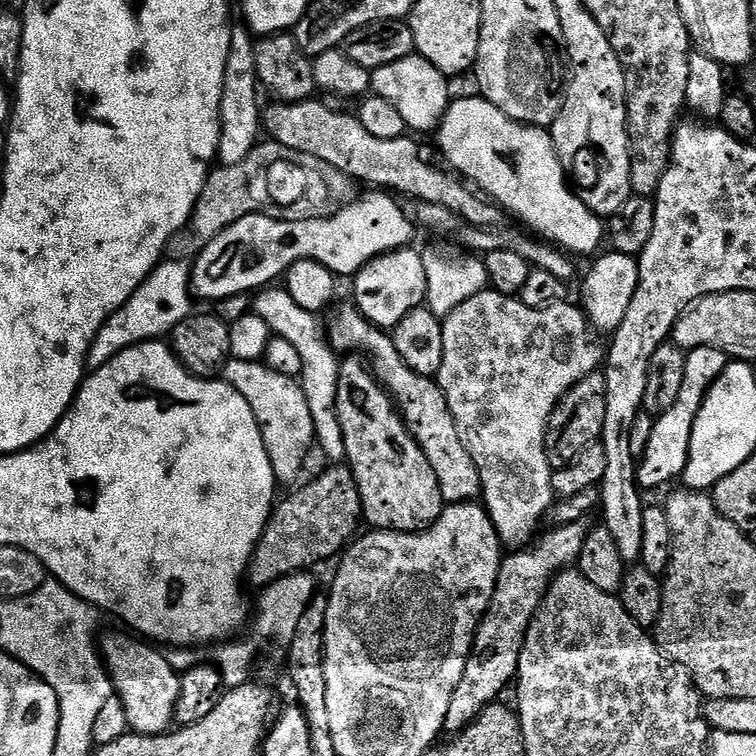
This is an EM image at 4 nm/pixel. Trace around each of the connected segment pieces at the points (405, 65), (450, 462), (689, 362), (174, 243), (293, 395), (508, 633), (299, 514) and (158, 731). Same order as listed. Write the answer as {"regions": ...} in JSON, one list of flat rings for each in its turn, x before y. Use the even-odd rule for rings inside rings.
{"regions":[[[413,54,398,62,390,62,390,66,375,69,372,72,371,91,386,98,386,102,390,102,390,106,394,106,398,114,402,114,405,125,413,133,435,133,448,112,450,103,448,84,450,84,449,77,443,76,426,58]],[[348,302,333,314,332,321,326,324,326,335,333,352,359,354,367,359,388,395,396,401,408,432,426,454,426,462,430,462,434,478,438,478,438,490,442,490,445,505,475,501,481,495,478,466,474,466,474,458,470,458,466,446,462,446,462,438,458,438,458,426,454,426,454,418,439,383,433,377,415,373,398,354,391,335,369,322,355,303]],[[698,347,687,353,684,381,682,381,676,402,655,419,645,454,639,461,637,485,641,489,658,488,674,478,679,479,683,475,689,458,690,436,693,433,698,410,701,409,709,386,721,376,722,370,729,362,730,358,724,351,716,350,713,347]],[[271,138,259,141,242,163,224,164,209,173,187,226,167,243,165,257,171,263,191,261,199,256,202,249,218,234,228,229,234,221,240,221,246,216,253,215,257,211,258,201,252,187,250,188,252,182,282,164,292,164,313,170,325,170,327,167,324,161,315,157,314,154,291,150,290,147]],[[233,358,229,359,222,376,230,386,234,386,234,390,238,390,238,394,242,394,242,398,246,398,246,402,250,402,250,410,254,410,254,418,258,418,277,481,281,485,295,485,301,479,300,471,308,460,308,451,316,444,314,418,310,418,310,405,300,389,300,380,283,376,260,360]],[[582,519,576,524,553,527,553,532,545,540,537,539,531,546,513,551,508,554,512,556,505,555,501,559,492,605,476,627,476,635,472,638,472,655,466,662,462,682,458,682,454,690,454,698,450,698,450,710,444,723,449,733,459,734,482,714,484,708,497,703,501,699,500,691,517,679,524,636,528,633,530,622,552,584,553,575,579,561,580,551,590,531,588,523,587,519]],[[336,462,328,467,332,468,314,477,309,484,301,483,292,490,297,492,290,493,285,500,283,497,273,507,272,516,248,569,246,580,251,587,253,584,256,590,263,590,283,576,315,569,315,564,331,556,339,557,349,541,357,535,356,527,362,524,362,513,354,474,344,462]],[[112,632,102,640,102,655,108,674,112,677,115,695,120,697,126,710,129,729,133,733,142,736,163,736,173,727,176,718,180,676,177,669,173,668,171,659,160,653,163,651,159,647,135,635,127,635]]]}

